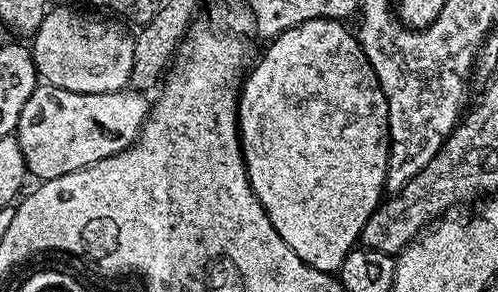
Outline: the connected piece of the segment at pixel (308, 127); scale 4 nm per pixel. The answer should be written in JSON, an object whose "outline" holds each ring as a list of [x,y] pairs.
{"outline":[[[317,18],[308,20],[296,28],[288,28],[278,35],[267,45],[270,47],[267,48],[266,55],[255,64],[254,71],[251,74],[249,71],[245,75],[240,86],[242,99],[238,102],[238,110],[236,109],[246,176],[250,180],[250,187],[253,188],[258,203],[266,209],[268,220],[272,220],[284,244],[288,244],[288,248],[292,248],[292,252],[296,252],[300,260],[325,274],[334,274],[339,270],[344,264],[344,256],[348,256],[348,252],[355,249],[356,243],[361,239],[364,224],[370,219],[372,212],[378,209],[380,199],[386,190],[386,169],[390,163],[390,121],[386,97],[378,86],[378,77],[368,56],[364,56],[362,45],[351,31],[349,34],[342,26],[345,25],[333,18]]]}

